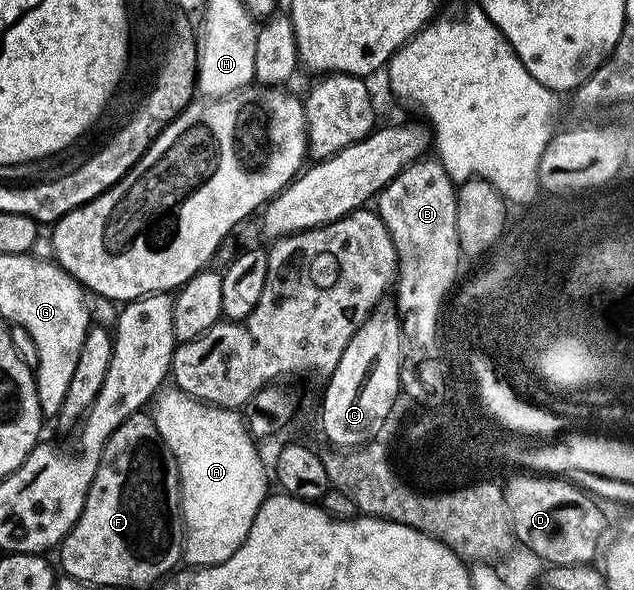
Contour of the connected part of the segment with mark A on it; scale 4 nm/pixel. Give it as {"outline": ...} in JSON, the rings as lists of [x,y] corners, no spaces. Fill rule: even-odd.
{"outline":[[[165,388],[152,399],[151,417],[163,444],[173,453],[181,485],[181,524],[185,528],[184,561],[190,567],[223,564],[247,540],[251,524],[270,493],[271,474],[257,451],[258,443],[237,410],[225,406],[210,406],[176,388]]]}

